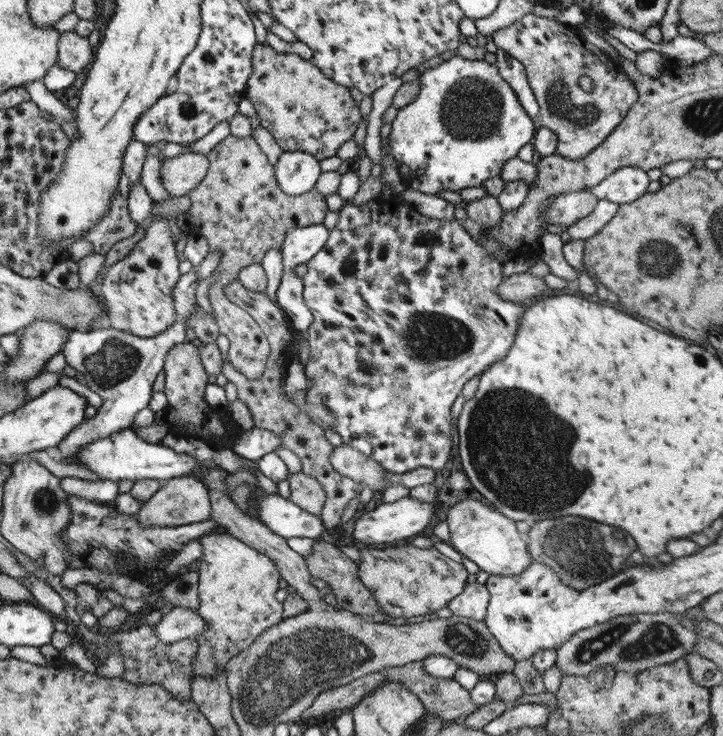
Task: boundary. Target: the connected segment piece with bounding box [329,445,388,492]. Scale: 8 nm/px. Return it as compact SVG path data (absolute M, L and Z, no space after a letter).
M346 445L336 446L330 453L329 461L338 474L352 478L361 486L369 486L374 492L382 492L386 488L387 470L358 449Z

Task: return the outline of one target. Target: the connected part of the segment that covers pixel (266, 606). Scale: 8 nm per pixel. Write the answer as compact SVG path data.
M226 531L209 533L198 541L203 546L203 555L201 565L198 566L200 606L196 612L207 622L207 631L194 636L199 642L199 647L193 669L196 675L208 676L224 671L225 664L228 664L233 656L248 648L265 630L284 620L280 613L280 603L274 595L280 588L282 576L274 561Z

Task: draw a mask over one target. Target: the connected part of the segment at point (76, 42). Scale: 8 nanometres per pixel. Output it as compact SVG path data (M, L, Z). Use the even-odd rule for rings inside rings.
M69 30L59 37L57 64L76 74L85 72L93 62L94 53L95 49L87 38Z

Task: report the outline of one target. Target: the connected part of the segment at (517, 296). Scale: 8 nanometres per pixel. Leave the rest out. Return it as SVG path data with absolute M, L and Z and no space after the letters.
M530 273L513 274L504 277L503 281L497 286L496 293L510 303L521 303L527 298L538 297L546 292L548 287L544 279L534 277Z

